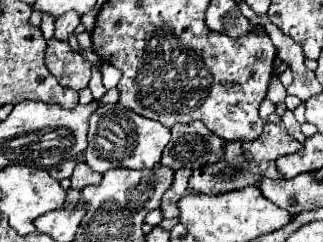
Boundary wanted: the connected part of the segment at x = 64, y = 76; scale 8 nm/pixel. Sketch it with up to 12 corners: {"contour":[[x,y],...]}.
{"contour":[[52,38],[46,66],[62,86],[88,86],[92,66],[68,42]]}

